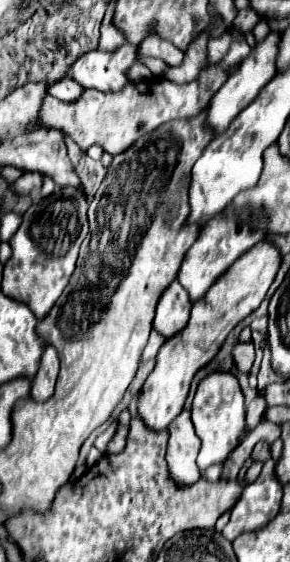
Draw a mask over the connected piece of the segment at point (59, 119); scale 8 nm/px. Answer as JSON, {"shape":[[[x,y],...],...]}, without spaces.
{"shape":[[[220,60],[218,64],[206,66],[200,76],[186,84],[176,84],[164,78],[158,78],[142,88],[138,84],[128,82],[118,92],[100,92],[100,90],[84,90],[82,96],[74,102],[62,102],[52,96],[44,98],[40,110],[40,122],[50,128],[58,128],[64,134],[72,136],[82,150],[88,150],[90,144],[100,144],[110,154],[120,154],[128,150],[138,138],[150,134],[160,124],[176,120],[176,118],[192,118],[198,116],[214,96],[214,92],[228,80],[230,62]]]}

